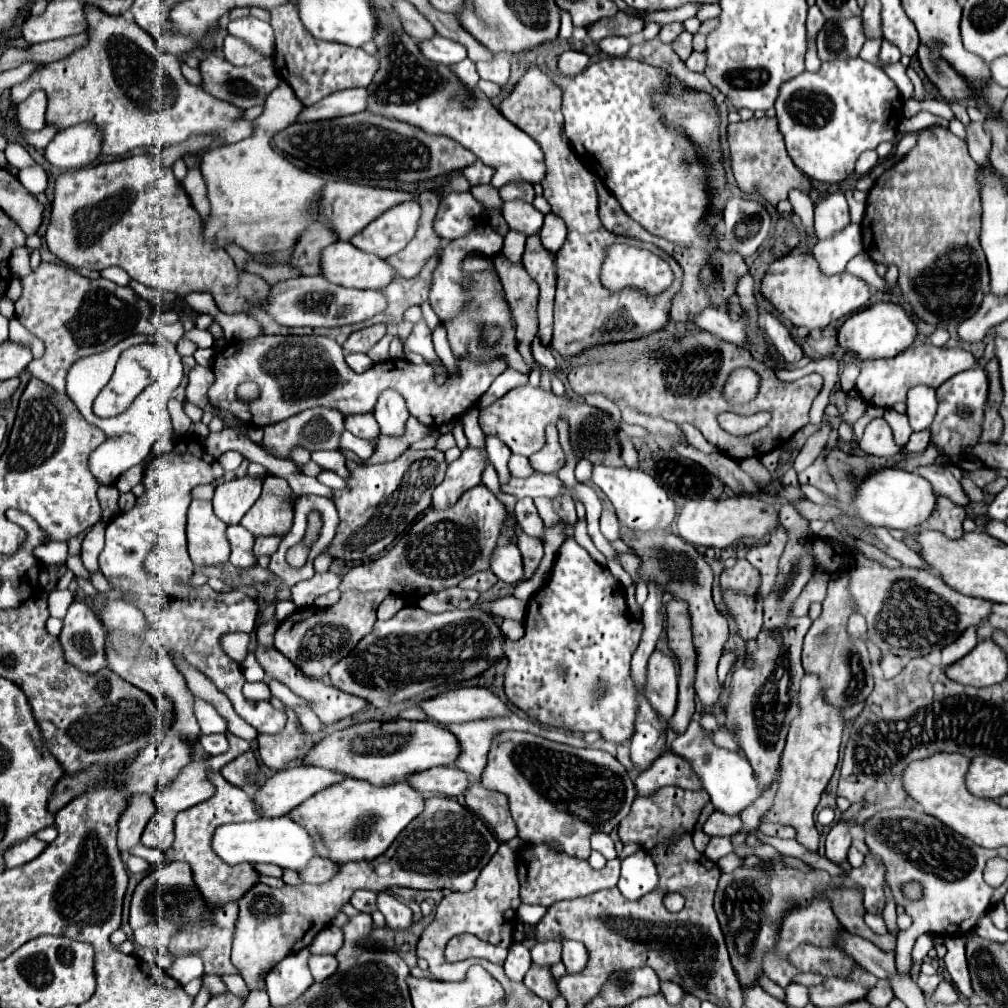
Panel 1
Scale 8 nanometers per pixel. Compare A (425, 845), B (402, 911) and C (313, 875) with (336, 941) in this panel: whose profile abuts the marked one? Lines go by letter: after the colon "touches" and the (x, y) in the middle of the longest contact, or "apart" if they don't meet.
A: touches (318, 933)
B: apart
C: apart

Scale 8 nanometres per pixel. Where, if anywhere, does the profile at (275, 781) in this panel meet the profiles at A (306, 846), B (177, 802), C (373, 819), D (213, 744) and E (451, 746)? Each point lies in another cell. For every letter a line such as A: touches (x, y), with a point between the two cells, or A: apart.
A: touches (274, 816)
B: apart
C: touches (318, 791)
D: apart
E: touches (326, 768)

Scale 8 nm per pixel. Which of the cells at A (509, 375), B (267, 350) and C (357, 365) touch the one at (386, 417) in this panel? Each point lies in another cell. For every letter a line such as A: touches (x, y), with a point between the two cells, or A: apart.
A: apart
B: touches (396, 393)
C: apart

